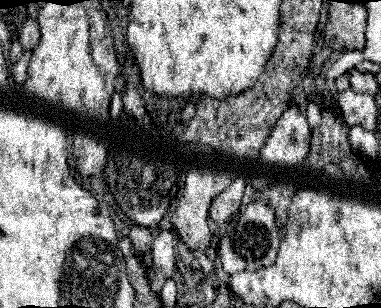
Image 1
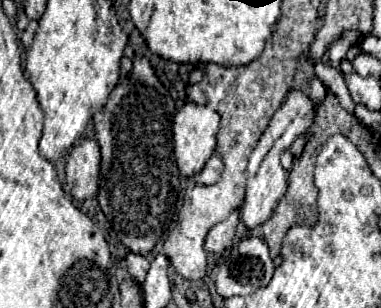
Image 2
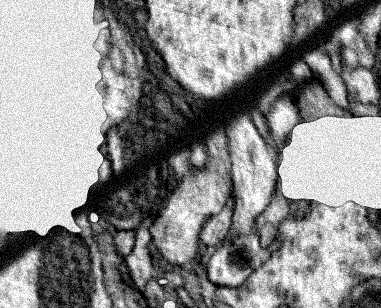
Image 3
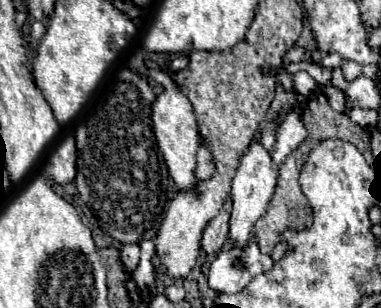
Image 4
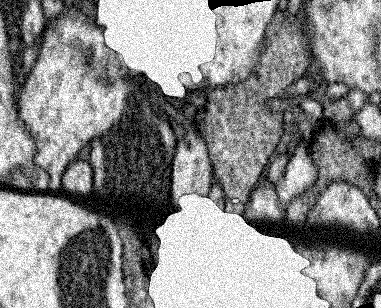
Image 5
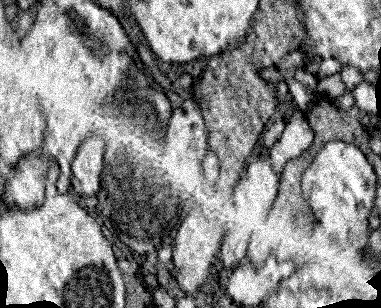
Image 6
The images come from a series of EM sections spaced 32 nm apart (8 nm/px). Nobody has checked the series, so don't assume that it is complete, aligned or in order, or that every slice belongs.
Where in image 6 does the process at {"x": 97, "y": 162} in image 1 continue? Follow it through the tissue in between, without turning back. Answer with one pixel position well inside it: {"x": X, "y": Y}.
{"x": 86, "y": 169}

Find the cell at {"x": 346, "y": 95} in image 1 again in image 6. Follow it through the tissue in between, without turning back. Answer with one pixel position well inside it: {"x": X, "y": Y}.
{"x": 367, "y": 99}

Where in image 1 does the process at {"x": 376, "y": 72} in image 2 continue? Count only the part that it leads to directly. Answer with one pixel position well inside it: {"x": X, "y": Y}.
{"x": 364, "y": 82}

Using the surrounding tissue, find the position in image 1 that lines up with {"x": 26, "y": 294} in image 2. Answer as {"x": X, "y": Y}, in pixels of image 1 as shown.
{"x": 31, "y": 270}

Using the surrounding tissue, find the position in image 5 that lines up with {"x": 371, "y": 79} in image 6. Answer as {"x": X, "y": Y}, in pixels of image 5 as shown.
{"x": 377, "y": 103}

